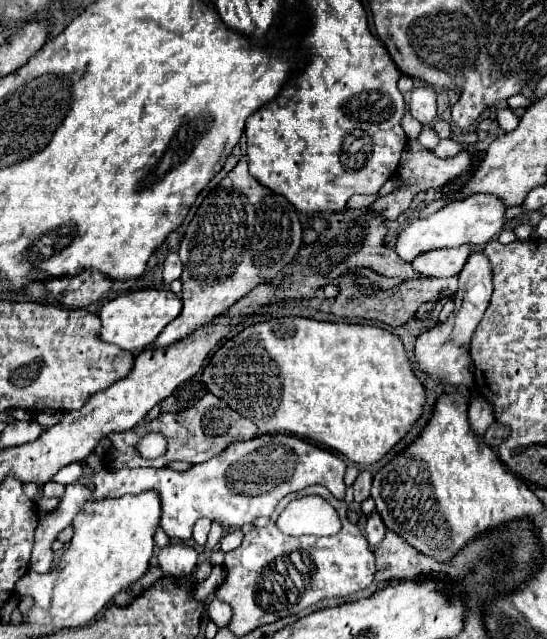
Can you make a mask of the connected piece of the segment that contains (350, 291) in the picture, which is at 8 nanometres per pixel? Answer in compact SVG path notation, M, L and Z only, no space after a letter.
M343 274L337 282L339 286L339 296L337 300L331 304L331 312L335 316L341 316L341 318L365 318L365 320L377 320L377 322L383 322L391 328L399 328L403 324L407 324L413 314L417 312L417 308L429 300L435 300L439 294L445 294L447 298L453 296L457 292L457 276L453 278L425 278L425 280L409 280L409 282L403 282L399 284L397 288L391 288L391 290L383 290L375 296L363 296L349 280L351 276L349 274Z

